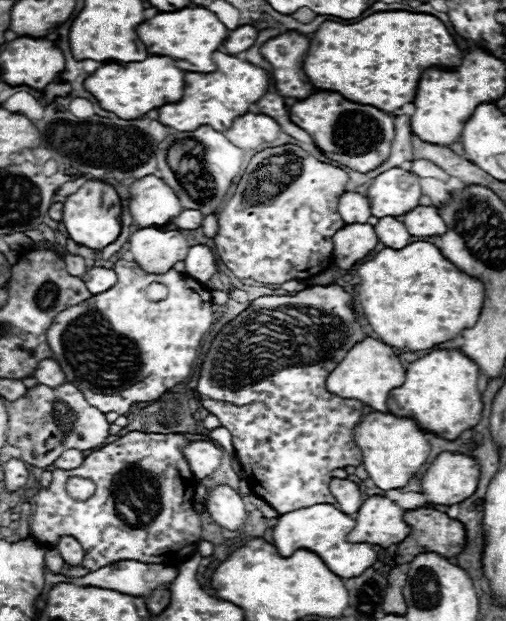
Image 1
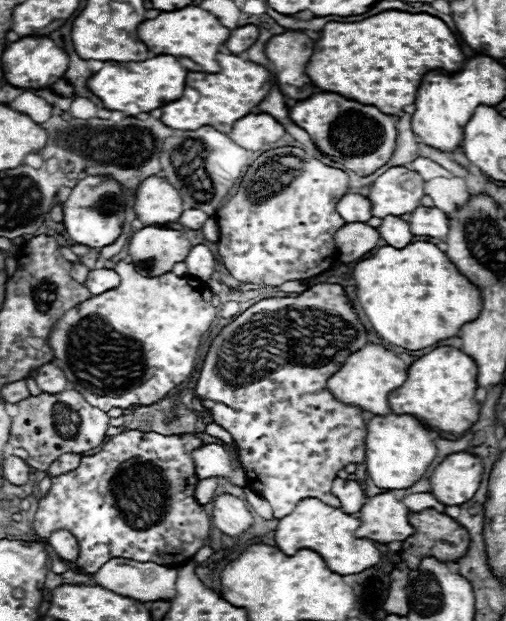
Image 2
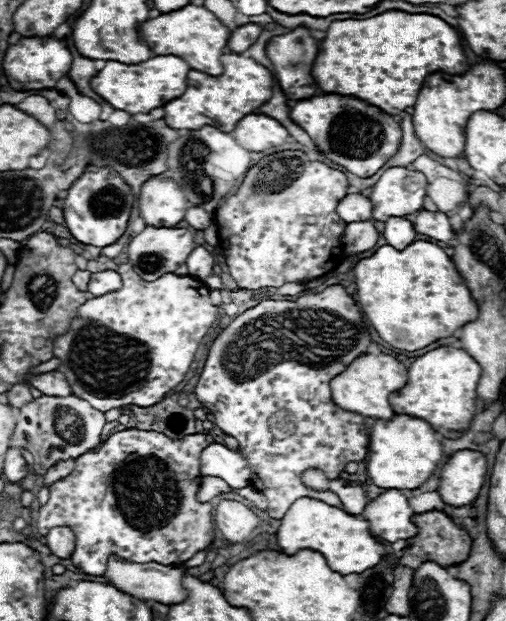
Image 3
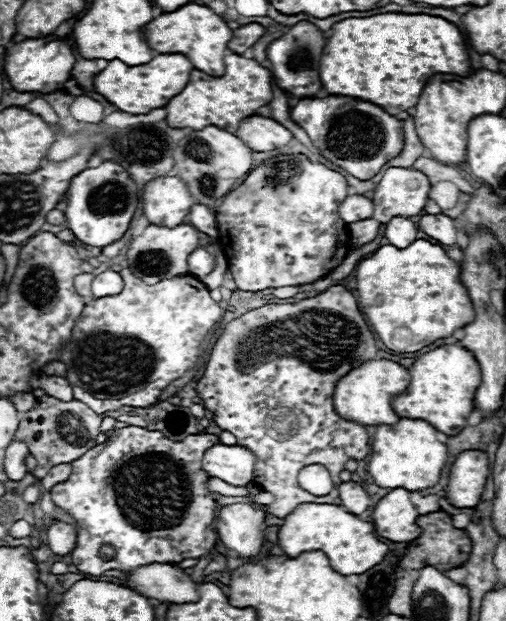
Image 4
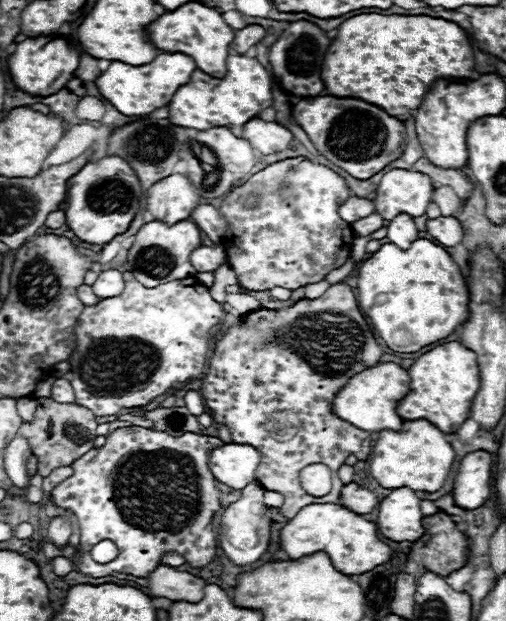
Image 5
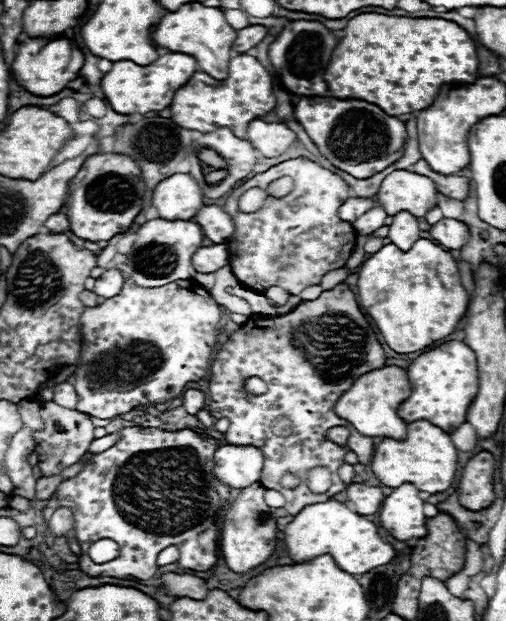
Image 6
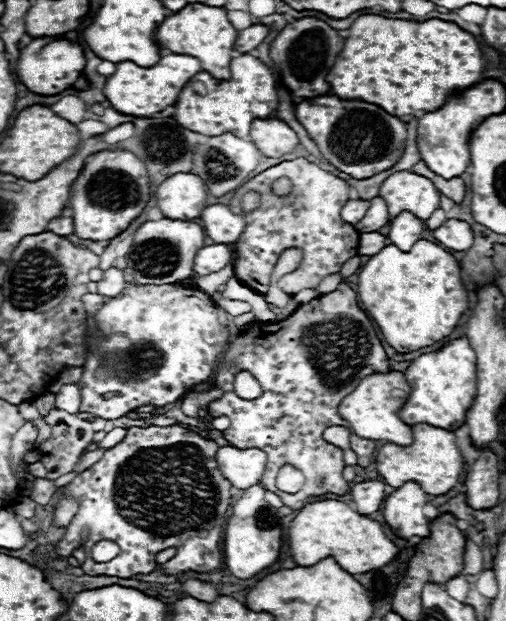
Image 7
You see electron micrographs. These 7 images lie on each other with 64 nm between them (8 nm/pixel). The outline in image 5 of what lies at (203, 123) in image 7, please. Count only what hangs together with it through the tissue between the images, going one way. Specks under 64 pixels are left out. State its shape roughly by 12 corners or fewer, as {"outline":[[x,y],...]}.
{"outline":[[232,54],[224,78],[200,70],[168,104],[194,130],[244,124],[272,106],[272,76]]}

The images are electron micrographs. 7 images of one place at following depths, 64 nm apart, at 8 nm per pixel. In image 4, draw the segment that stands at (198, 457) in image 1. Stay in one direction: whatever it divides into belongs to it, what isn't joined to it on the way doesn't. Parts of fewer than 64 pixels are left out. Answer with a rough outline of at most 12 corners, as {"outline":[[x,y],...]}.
{"outline":[[216,444],[202,468],[230,486],[254,480],[256,456],[244,446]]}

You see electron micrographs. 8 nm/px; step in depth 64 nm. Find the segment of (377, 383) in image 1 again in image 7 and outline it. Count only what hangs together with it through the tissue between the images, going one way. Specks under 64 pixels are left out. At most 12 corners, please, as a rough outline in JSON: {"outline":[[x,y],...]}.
{"outline":[[402,372],[366,376],[338,412],[360,438],[410,446]]}

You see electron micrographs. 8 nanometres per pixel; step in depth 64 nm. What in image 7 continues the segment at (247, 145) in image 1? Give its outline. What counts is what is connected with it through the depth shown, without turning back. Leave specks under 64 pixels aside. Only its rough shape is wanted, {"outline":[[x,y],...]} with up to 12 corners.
{"outline":[[282,120],[252,122],[248,136],[264,156],[280,158],[298,146]]}

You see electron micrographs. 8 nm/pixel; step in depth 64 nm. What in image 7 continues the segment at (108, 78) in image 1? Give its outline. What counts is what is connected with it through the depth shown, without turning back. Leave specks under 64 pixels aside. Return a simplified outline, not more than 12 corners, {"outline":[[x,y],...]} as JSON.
{"outline":[[188,54],[118,62],[104,94],[136,118],[174,106],[200,70]]}

